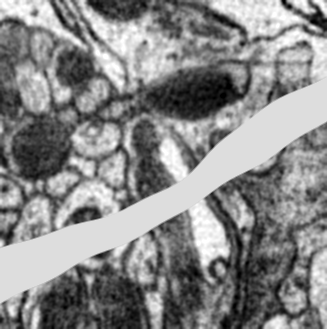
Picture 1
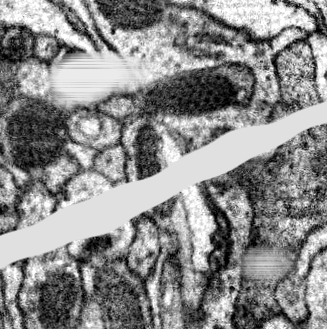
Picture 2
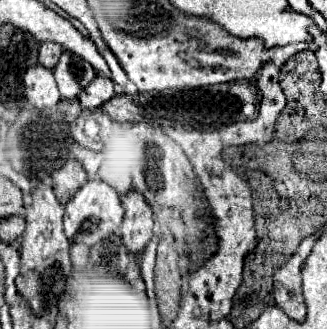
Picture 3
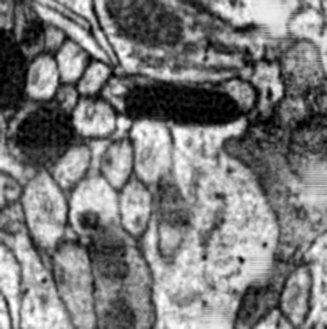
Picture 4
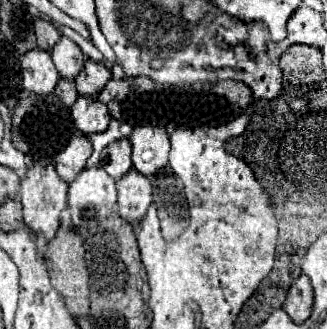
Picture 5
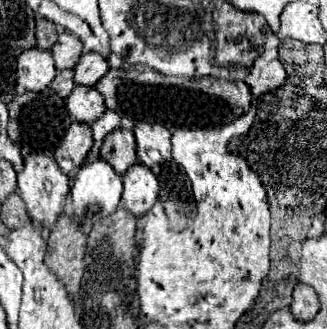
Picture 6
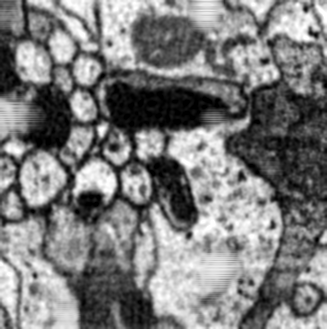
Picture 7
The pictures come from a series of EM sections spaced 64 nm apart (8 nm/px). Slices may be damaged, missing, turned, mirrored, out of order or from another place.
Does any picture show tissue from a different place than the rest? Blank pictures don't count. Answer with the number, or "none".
none

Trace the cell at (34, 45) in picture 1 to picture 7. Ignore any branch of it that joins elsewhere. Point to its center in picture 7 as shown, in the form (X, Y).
(39, 24)

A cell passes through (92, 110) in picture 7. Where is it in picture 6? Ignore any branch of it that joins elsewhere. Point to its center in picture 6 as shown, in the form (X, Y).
(85, 102)

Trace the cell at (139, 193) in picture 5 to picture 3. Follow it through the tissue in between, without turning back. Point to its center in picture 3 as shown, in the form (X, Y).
(137, 228)

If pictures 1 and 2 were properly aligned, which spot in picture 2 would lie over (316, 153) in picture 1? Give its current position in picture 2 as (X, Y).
(316, 146)

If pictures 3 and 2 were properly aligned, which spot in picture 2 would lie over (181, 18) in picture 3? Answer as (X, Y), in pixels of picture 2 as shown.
(176, 8)

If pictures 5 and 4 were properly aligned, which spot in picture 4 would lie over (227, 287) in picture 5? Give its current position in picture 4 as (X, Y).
(229, 287)

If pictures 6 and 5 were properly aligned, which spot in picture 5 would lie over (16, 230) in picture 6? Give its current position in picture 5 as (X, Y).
(13, 228)

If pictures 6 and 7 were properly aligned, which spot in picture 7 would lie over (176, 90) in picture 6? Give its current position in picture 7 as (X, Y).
(171, 94)

